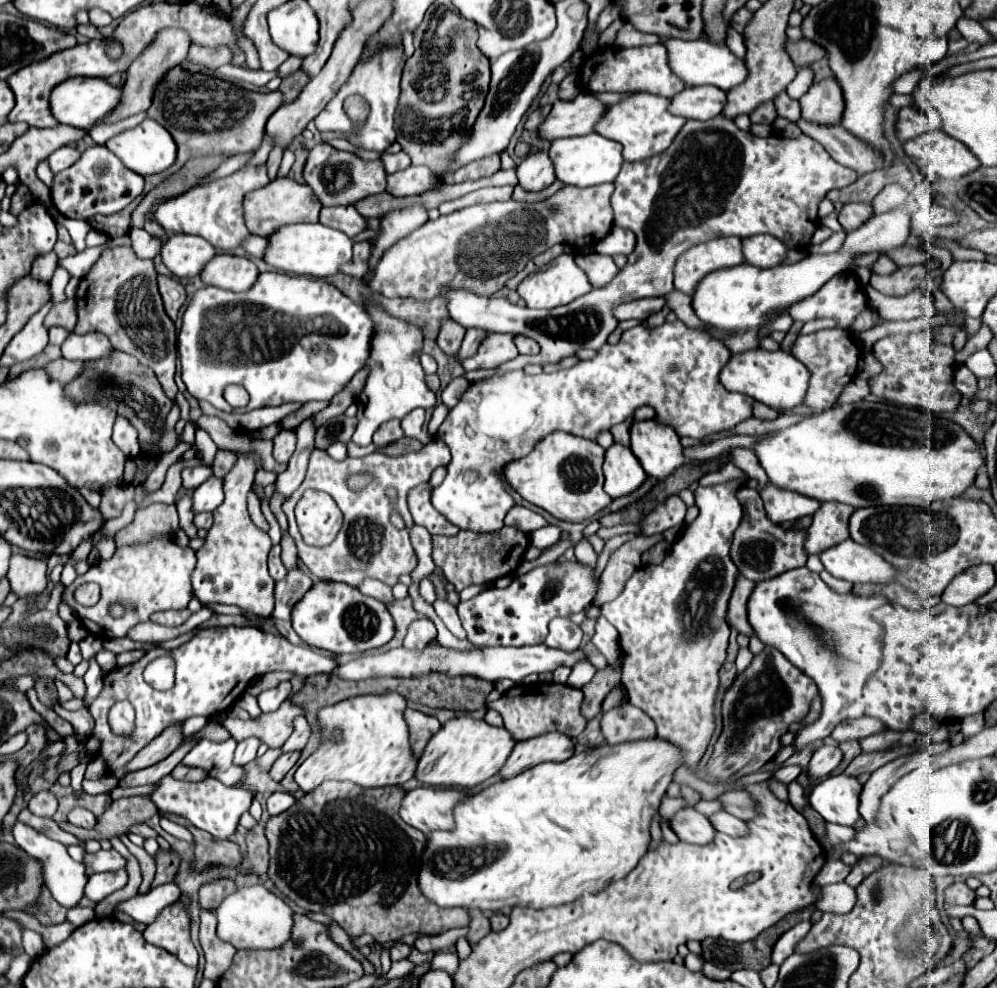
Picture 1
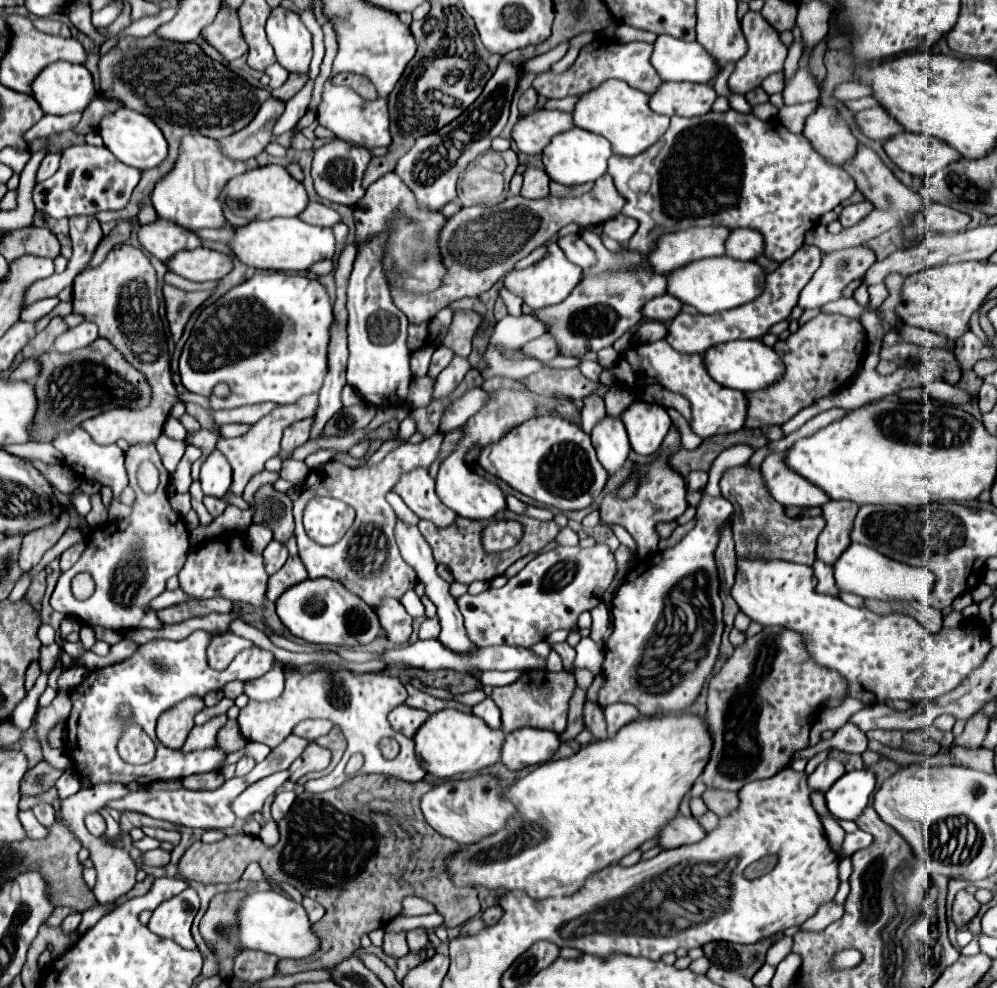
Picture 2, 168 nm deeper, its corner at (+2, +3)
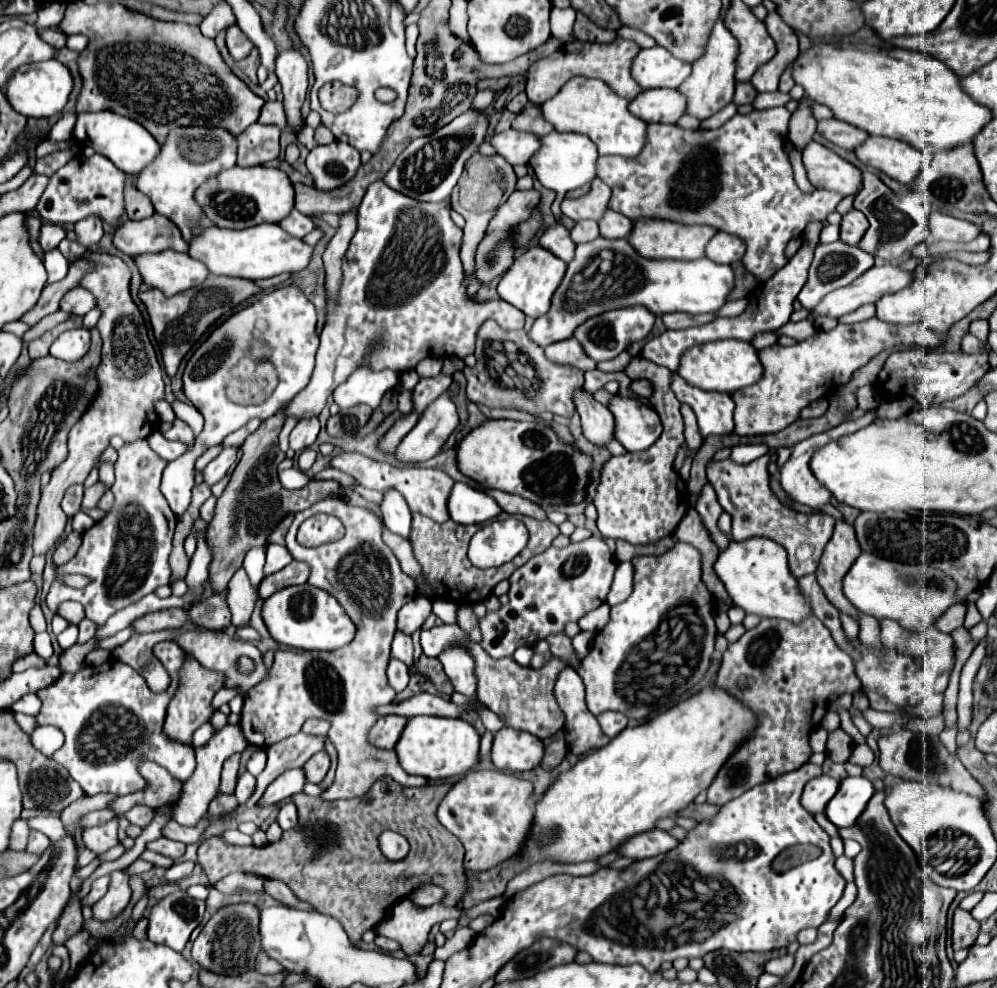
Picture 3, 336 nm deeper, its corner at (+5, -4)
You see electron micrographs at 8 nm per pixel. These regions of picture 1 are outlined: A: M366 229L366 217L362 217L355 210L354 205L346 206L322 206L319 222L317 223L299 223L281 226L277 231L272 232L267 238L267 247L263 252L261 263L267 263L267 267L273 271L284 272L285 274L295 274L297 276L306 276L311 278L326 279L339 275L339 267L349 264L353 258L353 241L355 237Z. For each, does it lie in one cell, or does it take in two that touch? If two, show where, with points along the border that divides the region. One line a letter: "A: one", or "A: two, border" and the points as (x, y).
A: two, border (318, 222), (336, 228), (350, 238)

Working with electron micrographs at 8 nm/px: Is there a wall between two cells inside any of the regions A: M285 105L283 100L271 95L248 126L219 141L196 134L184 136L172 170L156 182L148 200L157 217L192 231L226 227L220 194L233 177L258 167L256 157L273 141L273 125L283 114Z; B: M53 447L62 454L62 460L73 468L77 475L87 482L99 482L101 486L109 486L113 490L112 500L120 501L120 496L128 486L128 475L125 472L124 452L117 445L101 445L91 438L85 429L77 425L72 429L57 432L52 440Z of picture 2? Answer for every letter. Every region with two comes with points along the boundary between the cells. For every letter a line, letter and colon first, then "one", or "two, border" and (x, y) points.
A: two, border (218, 141), (217, 146), (219, 150), (233, 160), (243, 160), (249, 157), (255, 158)
B: one

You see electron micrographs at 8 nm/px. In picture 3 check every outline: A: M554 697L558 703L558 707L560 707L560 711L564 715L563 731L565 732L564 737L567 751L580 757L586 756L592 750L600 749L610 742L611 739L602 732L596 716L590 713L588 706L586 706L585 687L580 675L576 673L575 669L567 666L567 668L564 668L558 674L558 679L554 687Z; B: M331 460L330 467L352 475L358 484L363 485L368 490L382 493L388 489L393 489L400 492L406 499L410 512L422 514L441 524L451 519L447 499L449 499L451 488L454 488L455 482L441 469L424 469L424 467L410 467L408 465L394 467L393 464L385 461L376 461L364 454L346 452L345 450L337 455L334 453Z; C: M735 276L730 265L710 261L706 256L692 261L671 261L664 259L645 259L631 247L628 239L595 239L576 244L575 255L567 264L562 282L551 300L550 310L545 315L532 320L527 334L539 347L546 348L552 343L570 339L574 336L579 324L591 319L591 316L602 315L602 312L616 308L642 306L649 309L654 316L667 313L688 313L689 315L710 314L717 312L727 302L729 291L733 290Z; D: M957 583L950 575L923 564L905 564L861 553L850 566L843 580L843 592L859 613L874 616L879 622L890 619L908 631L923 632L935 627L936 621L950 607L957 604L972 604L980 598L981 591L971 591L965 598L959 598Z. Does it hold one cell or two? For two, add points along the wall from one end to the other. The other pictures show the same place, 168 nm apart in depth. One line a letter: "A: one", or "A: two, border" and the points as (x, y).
A: one
B: one
C: one
D: one

